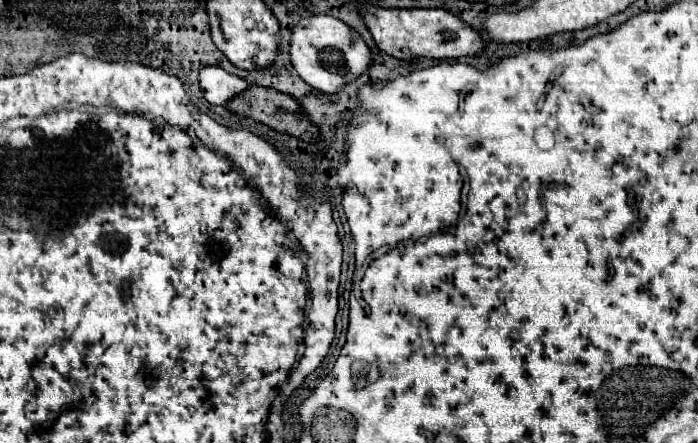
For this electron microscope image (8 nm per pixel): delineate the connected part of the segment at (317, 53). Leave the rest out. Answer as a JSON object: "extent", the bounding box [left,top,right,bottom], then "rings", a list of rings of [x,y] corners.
{"extent":[291,16,371,94],"rings":[[[309,16],[299,20],[291,36],[291,62],[297,74],[313,88],[335,94],[353,80],[357,80],[371,66],[371,50],[365,40],[345,22],[333,16]]]}

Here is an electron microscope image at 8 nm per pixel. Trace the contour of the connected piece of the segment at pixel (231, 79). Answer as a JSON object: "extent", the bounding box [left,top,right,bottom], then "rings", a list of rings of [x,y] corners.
{"extent":[199,66,247,106],"rings":[[[205,66],[199,72],[199,84],[205,94],[205,100],[209,100],[215,106],[227,106],[231,98],[247,90],[247,82],[239,76],[233,76],[225,72],[219,66]]]}

